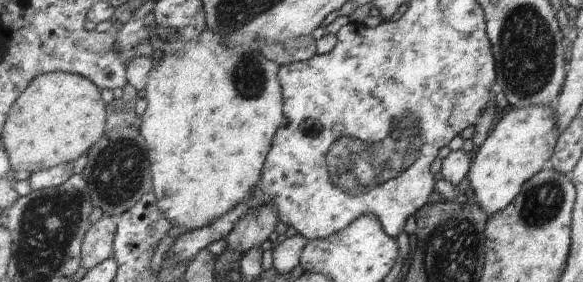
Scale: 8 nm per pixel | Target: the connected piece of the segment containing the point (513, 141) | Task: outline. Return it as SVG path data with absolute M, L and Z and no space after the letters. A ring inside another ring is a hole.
M532 105L526 109L508 111L480 147L468 175L477 204L490 217L507 209L523 185L543 169L557 142L558 131L552 107Z

